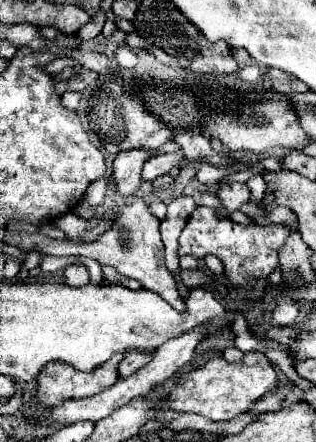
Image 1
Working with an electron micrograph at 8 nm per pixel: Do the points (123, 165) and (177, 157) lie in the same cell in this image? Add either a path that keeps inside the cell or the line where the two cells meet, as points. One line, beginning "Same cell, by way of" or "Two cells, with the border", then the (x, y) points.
Two cells, with the border (142, 180), (141, 175), (143, 165), (147, 162), (147, 159), (150, 159), (152, 156), (155, 155), (175, 152), (181, 149)

